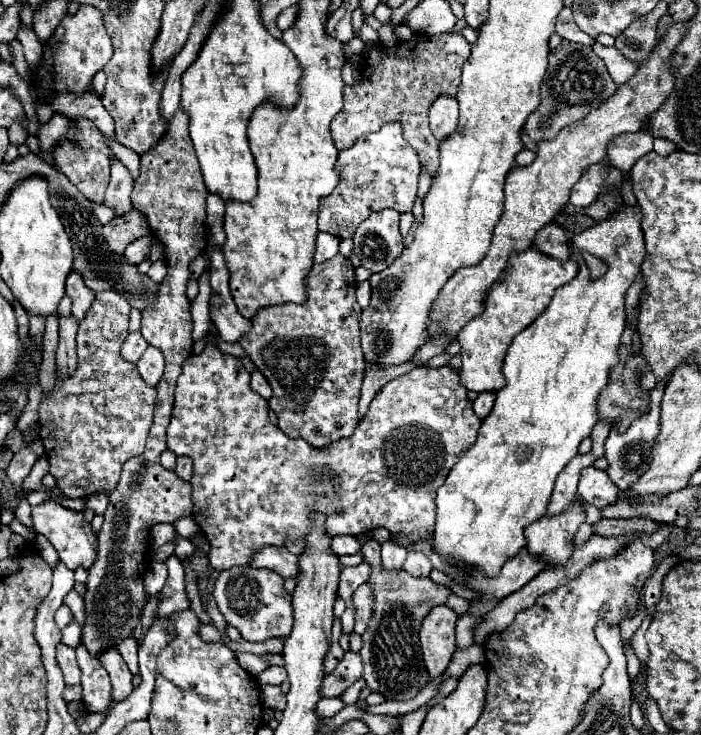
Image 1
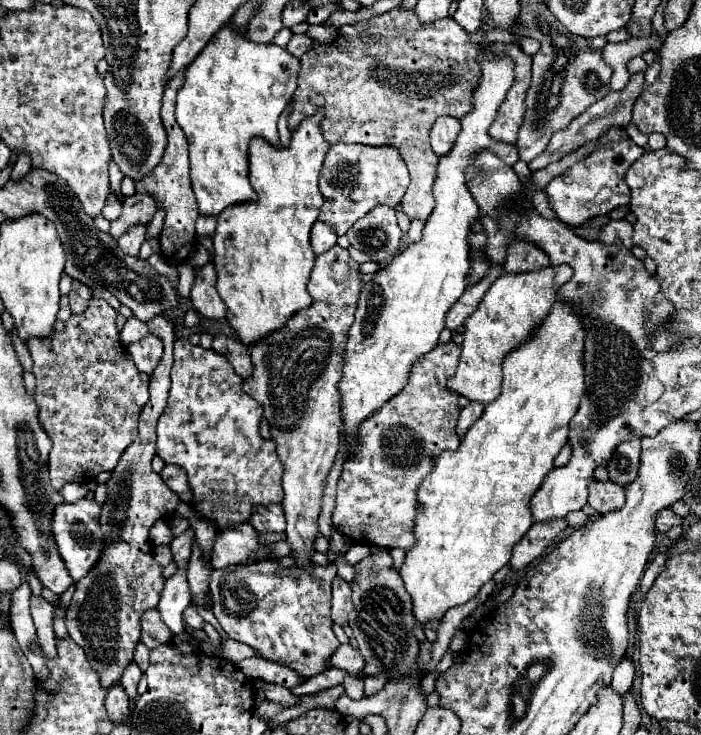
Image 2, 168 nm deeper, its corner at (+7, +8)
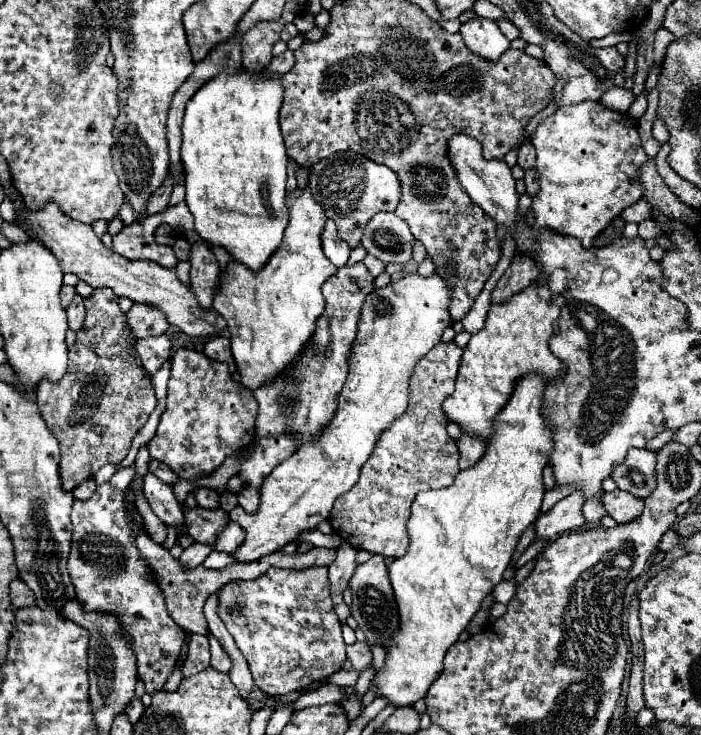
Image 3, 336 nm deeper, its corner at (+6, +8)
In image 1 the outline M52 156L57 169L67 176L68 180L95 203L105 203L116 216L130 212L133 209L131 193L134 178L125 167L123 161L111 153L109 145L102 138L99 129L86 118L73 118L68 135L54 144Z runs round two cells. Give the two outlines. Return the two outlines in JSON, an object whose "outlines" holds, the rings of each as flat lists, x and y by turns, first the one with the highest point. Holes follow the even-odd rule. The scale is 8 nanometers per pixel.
{"outlines":[[[73,118,68,135,54,144,52,156,57,169,87,197,89,201,104,203,110,181,110,159,113,153,102,138,99,129,86,118]],[[113,154,109,159,110,181,105,192,104,203,114,210,116,216,125,215,133,209,130,197,134,178,120,158]]]}

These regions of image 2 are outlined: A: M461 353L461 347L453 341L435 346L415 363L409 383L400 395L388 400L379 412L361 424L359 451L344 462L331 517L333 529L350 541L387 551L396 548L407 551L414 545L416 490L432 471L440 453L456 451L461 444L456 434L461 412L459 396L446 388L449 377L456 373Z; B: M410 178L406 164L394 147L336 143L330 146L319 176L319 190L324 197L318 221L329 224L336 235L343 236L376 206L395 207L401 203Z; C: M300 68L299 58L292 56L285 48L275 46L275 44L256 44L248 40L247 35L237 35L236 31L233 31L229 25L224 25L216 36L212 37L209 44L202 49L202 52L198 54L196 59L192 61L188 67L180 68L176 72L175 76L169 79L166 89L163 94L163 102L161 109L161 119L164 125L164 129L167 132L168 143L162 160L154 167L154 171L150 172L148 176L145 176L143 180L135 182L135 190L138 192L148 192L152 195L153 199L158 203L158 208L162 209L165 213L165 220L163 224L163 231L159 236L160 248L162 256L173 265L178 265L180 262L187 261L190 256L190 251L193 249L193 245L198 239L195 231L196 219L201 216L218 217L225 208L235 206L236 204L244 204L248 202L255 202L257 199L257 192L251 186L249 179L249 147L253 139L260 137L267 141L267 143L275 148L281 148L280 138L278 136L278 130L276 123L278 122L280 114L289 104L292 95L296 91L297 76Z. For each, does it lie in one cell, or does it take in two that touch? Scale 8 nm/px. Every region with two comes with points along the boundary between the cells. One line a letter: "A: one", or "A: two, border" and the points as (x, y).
A: one
B: one
C: two, border (187, 67), (183, 84), (176, 93), (174, 116), (186, 138), (190, 184), (199, 214)

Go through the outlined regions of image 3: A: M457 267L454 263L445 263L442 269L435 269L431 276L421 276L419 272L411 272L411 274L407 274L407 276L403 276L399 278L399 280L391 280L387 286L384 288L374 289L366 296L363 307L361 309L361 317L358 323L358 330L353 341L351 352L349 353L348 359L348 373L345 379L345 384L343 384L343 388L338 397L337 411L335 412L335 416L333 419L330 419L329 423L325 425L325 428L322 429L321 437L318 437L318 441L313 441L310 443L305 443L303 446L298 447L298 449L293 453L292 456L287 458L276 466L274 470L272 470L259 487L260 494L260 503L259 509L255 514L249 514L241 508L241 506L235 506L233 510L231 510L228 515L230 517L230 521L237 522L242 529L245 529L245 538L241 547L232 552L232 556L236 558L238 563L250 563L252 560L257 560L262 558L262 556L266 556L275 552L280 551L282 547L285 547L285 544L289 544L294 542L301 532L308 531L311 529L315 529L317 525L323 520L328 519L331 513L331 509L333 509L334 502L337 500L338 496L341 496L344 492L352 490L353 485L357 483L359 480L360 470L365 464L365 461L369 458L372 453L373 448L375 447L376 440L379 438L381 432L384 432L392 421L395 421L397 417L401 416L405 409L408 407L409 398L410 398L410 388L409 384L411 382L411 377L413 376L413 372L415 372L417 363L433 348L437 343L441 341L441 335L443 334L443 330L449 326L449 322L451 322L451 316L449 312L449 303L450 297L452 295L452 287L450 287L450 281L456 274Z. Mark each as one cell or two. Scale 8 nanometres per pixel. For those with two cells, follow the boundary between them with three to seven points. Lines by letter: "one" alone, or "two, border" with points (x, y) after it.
A: one

